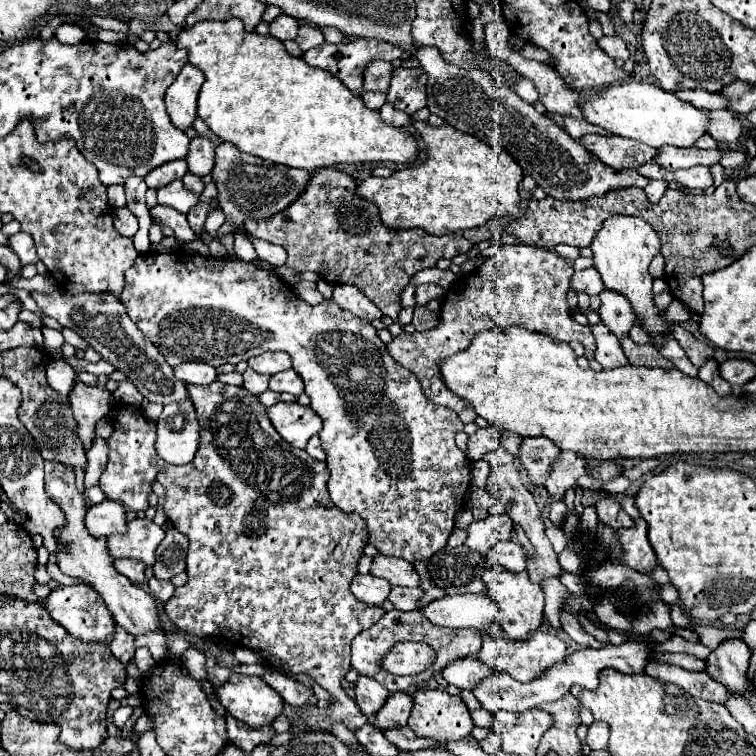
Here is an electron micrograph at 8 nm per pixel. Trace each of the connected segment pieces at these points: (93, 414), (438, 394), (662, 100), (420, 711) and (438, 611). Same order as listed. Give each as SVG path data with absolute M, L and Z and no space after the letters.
M76 379L76 385L70 391L70 403L72 403L72 413L76 415L76 421L78 421L78 431L80 431L84 449L92 445L94 427L104 415L108 415L110 401L112 401L110 391L100 387L92 389L80 379Z
M504 245L496 257L486 259L476 271L456 279L452 287L448 287L442 299L440 323L434 329L424 333L402 333L394 337L386 345L388 353L420 379L422 391L432 403L444 405L456 413L470 405L466 399L444 387L446 383L440 377L440 363L456 351L468 349L480 331L518 325L536 333L546 333L558 341L580 341L586 349L586 357L594 359L590 327L574 321L566 301L572 275L574 269L568 267L560 255L554 255L554 251L528 245Z
M624 81L592 95L582 105L582 115L588 123L600 125L606 131L612 131L622 137L642 141L650 147L662 147L662 145L694 147L696 141L708 133L710 125L708 111L694 107L690 101L678 99L670 91L664 91L652 83L642 83L642 81Z
M418 689L412 695L412 701L414 701L414 707L412 707L412 713L408 719L408 727L418 737L430 737L430 739L436 739L438 745L444 745L446 741L464 739L470 735L474 723L468 713L468 707L464 705L464 701L460 697L448 695L442 689Z
M446 595L422 609L422 615L440 627L482 631L496 621L496 603L486 595Z

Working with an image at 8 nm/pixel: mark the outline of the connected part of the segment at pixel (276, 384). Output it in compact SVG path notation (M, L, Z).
M288 369L284 373L276 373L270 377L270 389L276 393L292 393L298 397L304 393L304 383L294 369Z

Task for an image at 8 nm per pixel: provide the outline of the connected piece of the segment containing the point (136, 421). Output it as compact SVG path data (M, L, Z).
M122 405L120 409L116 407L114 433L112 437L108 437L108 463L100 477L100 489L108 499L120 501L126 511L140 511L148 507L148 493L152 491L150 485L164 465L164 461L156 455L154 441L156 441L156 423L146 419L140 413L140 407L134 405Z

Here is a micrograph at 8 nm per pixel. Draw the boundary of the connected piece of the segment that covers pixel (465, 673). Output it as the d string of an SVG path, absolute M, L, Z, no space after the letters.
M460 659L456 663L450 663L444 671L442 677L450 683L456 685L458 689L468 689L472 691L478 683L482 683L482 679L486 679L488 675L492 675L494 671L480 663L478 659Z

